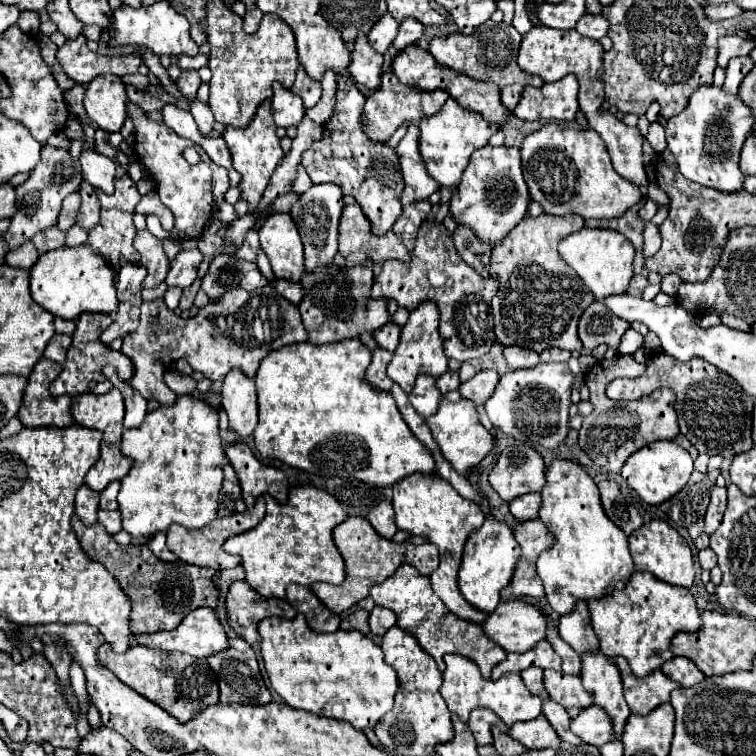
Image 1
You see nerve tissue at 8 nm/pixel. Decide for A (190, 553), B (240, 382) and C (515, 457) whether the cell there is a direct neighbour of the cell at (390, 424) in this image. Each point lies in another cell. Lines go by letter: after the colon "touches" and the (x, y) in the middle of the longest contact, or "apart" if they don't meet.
A: apart
B: touches (257, 405)
C: apart

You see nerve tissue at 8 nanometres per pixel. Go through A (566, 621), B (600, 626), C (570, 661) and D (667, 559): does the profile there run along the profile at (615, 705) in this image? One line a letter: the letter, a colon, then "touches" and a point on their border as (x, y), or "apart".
A: touches (589, 652)
B: touches (605, 654)
C: touches (580, 665)
D: apart

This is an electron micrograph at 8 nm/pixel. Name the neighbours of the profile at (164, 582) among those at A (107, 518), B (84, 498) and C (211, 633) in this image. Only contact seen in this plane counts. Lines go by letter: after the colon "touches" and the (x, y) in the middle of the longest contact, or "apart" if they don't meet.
A: touches (104, 528)
B: touches (84, 523)
C: touches (179, 623)

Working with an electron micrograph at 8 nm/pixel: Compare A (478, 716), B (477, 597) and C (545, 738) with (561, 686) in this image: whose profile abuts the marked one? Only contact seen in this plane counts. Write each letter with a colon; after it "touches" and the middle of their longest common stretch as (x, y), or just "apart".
A: apart
B: apart
C: apart

